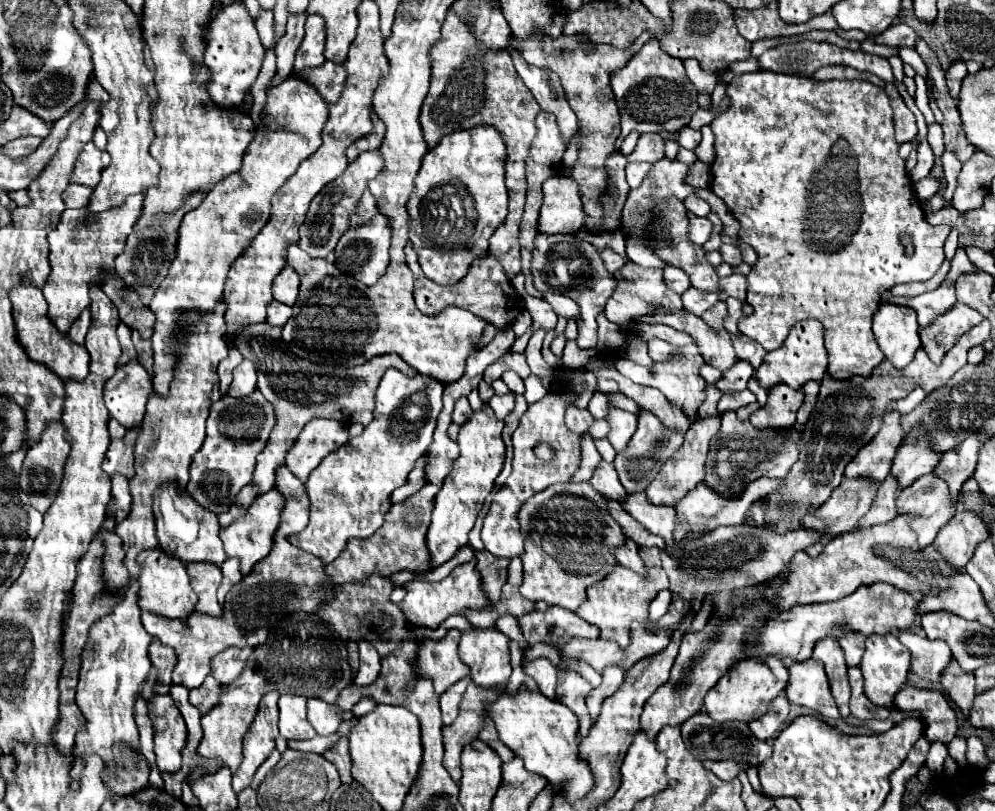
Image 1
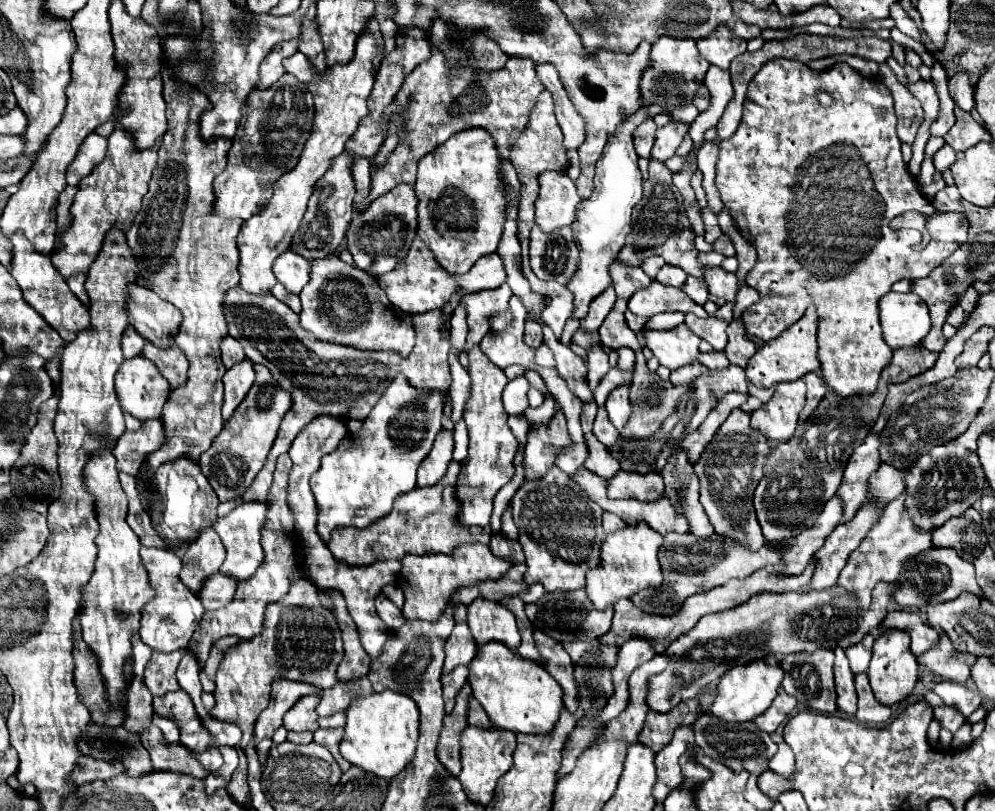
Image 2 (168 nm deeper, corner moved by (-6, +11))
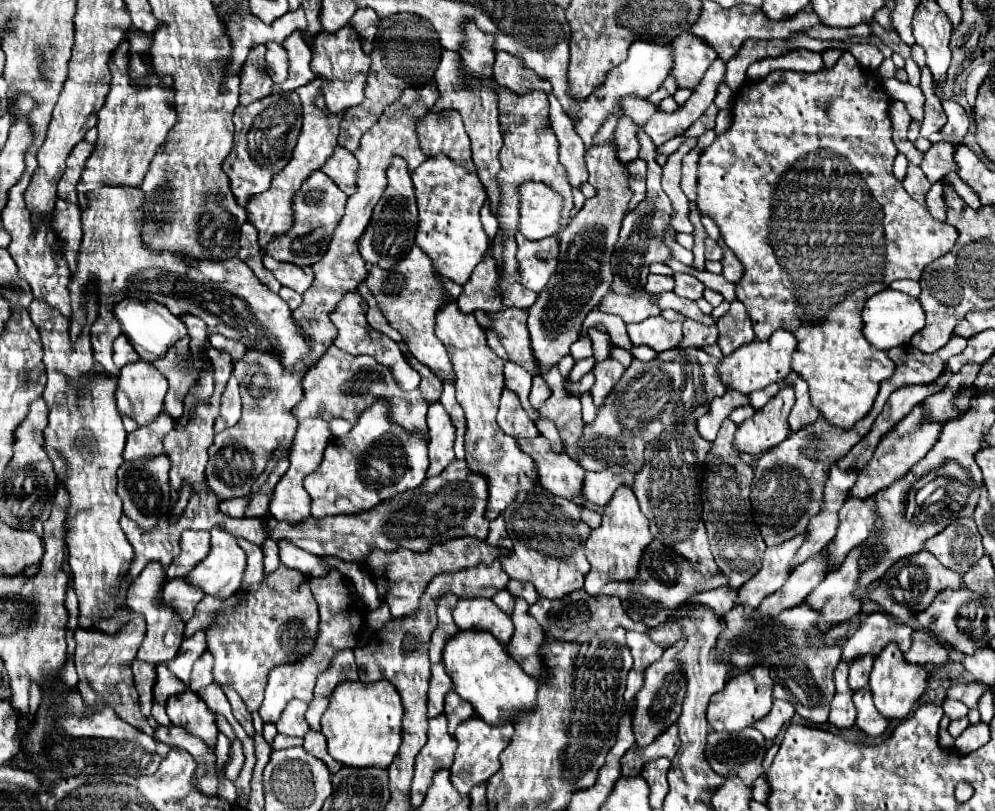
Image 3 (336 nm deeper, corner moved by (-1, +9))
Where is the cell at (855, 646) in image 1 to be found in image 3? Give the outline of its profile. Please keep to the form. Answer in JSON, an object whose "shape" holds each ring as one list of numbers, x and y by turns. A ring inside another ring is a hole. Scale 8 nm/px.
{"shape":[[867,653,863,657,855,657,849,661,849,687,851,689,863,689,869,683,869,671,873,665,873,657]]}

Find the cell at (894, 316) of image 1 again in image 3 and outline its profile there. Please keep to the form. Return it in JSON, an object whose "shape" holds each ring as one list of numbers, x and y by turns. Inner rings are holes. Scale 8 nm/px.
{"shape":[[883,289,881,293,875,293,863,309,863,327,865,327,865,339,875,345,877,349,889,351,893,347,907,345,911,337,925,327,925,311,919,303,919,299,909,297,907,293,893,291,893,289]]}

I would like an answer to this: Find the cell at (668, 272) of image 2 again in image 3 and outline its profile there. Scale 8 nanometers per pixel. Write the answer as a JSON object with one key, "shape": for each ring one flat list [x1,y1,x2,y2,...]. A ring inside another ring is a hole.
{"shape":[[649,275,645,291,647,293,663,293,663,291,671,291,675,287,673,277,663,277,663,275]]}

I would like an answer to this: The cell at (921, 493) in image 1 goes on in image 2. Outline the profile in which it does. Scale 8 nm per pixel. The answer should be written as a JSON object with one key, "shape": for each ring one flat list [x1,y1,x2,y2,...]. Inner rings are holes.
{"shape":[[902,493,898,499,894,499,884,507,882,519,870,529,870,535,862,539,858,551,852,551,846,567,840,571,838,585,858,597,858,607,864,607,864,609,870,607,870,595,874,585,880,581,894,583,908,557,916,557,918,553,932,549,932,541,930,541,932,533,914,531,912,517,904,509,904,499,906,499,906,493]]}

